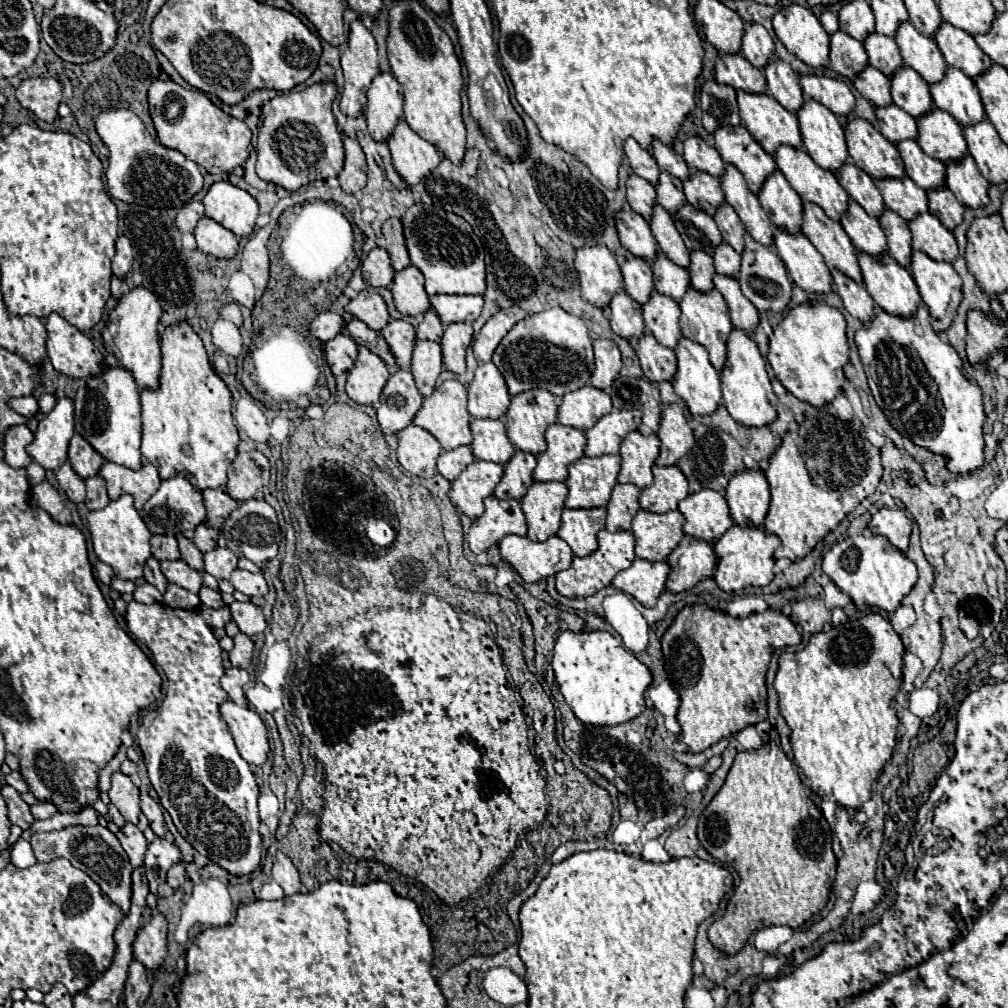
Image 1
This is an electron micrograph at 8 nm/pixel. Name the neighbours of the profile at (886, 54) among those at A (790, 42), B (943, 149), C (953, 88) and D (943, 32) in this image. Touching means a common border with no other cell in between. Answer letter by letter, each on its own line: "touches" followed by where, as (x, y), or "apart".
A: apart
B: apart
C: apart
D: apart

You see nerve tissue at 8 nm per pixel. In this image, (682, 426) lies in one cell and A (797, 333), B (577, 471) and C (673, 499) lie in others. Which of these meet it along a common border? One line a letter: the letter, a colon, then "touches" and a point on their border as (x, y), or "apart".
A: apart
B: apart
C: touches (666, 465)

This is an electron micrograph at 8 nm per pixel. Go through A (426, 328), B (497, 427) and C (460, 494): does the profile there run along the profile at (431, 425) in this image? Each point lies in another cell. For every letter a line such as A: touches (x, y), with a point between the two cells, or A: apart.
A: apart
B: touches (471, 431)
C: apart

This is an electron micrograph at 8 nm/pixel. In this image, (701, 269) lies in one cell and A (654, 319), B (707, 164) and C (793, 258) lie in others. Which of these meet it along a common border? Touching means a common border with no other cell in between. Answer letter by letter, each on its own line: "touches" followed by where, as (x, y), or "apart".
A: apart
B: apart
C: apart

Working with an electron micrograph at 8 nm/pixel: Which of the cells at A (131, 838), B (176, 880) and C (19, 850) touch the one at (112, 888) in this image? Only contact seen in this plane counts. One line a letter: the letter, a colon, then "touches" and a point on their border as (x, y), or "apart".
A: touches (124, 850)
B: apart
C: touches (32, 851)

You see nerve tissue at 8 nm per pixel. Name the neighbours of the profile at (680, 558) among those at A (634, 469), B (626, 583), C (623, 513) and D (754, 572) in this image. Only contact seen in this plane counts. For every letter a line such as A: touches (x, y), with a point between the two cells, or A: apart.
A: apart
B: touches (668, 574)
C: apart
D: touches (716, 559)

